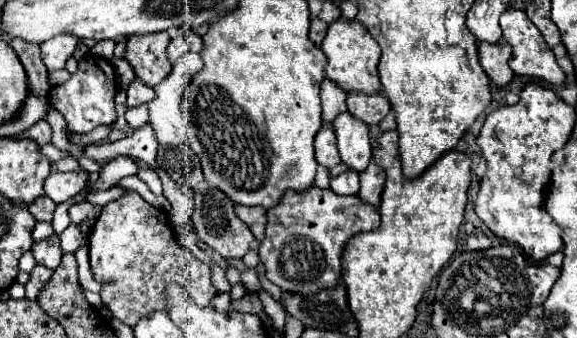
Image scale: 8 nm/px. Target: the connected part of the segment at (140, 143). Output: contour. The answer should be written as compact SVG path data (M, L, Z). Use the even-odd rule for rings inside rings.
M144 124L124 140L108 142L102 146L90 144L84 148L84 154L90 160L102 160L102 158L114 158L114 156L138 156L140 160L156 168L156 148L158 148L158 140L154 136L154 128L150 128L150 124Z

